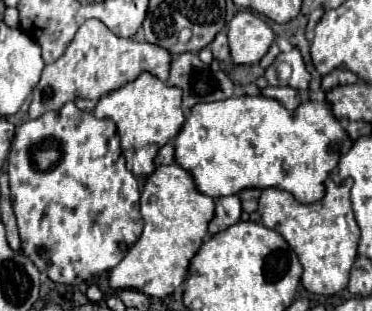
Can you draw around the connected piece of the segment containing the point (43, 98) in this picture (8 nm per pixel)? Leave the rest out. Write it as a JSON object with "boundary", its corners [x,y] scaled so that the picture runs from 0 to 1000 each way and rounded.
{"boundary":[[[239,61],[212,87],[180,164],[148,203],[116,222],[110,260],[89,286],[78,383],[99,383],[121,357],[164,350],[180,325],[207,331],[207,344],[218,344],[223,357],[250,357],[266,312],[277,312],[282,299],[315,280],[331,280],[384,228],[422,241],[433,260],[449,260],[460,190],[465,190],[460,170],[427,145],[315,119],[266,61]]]}

